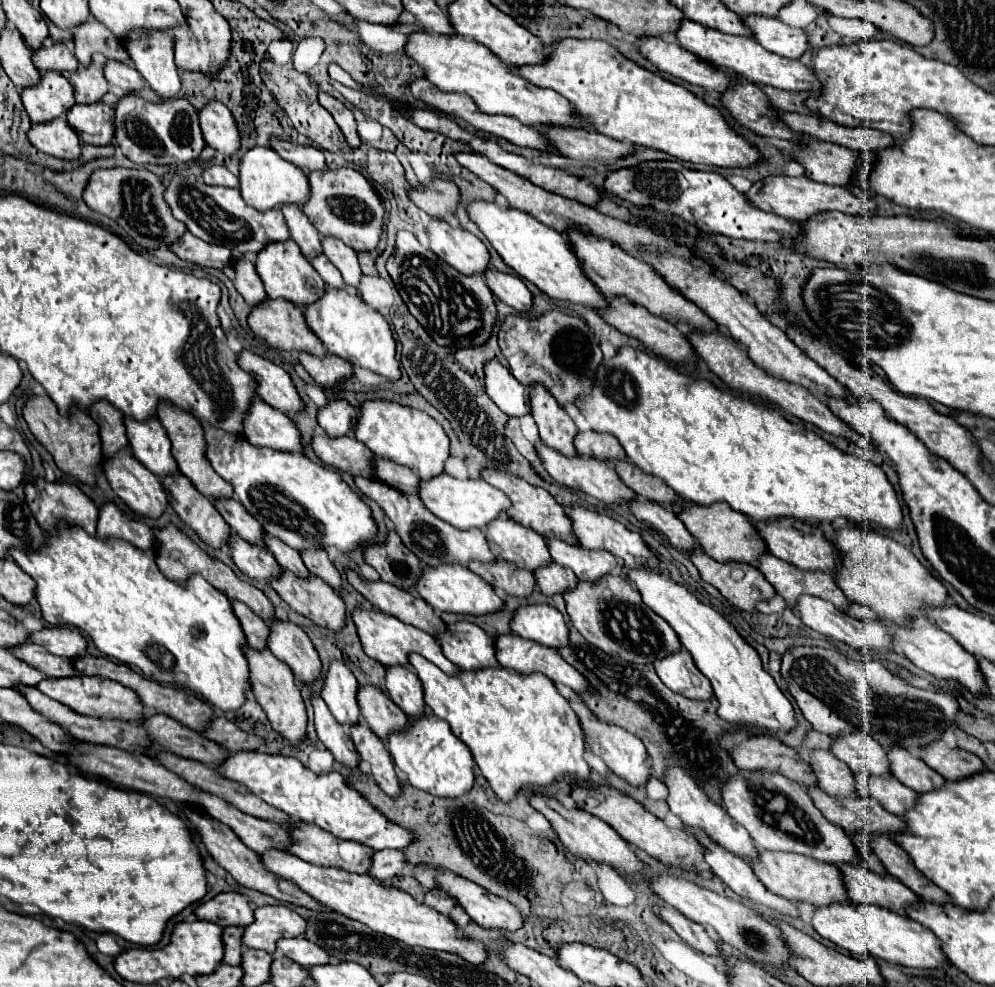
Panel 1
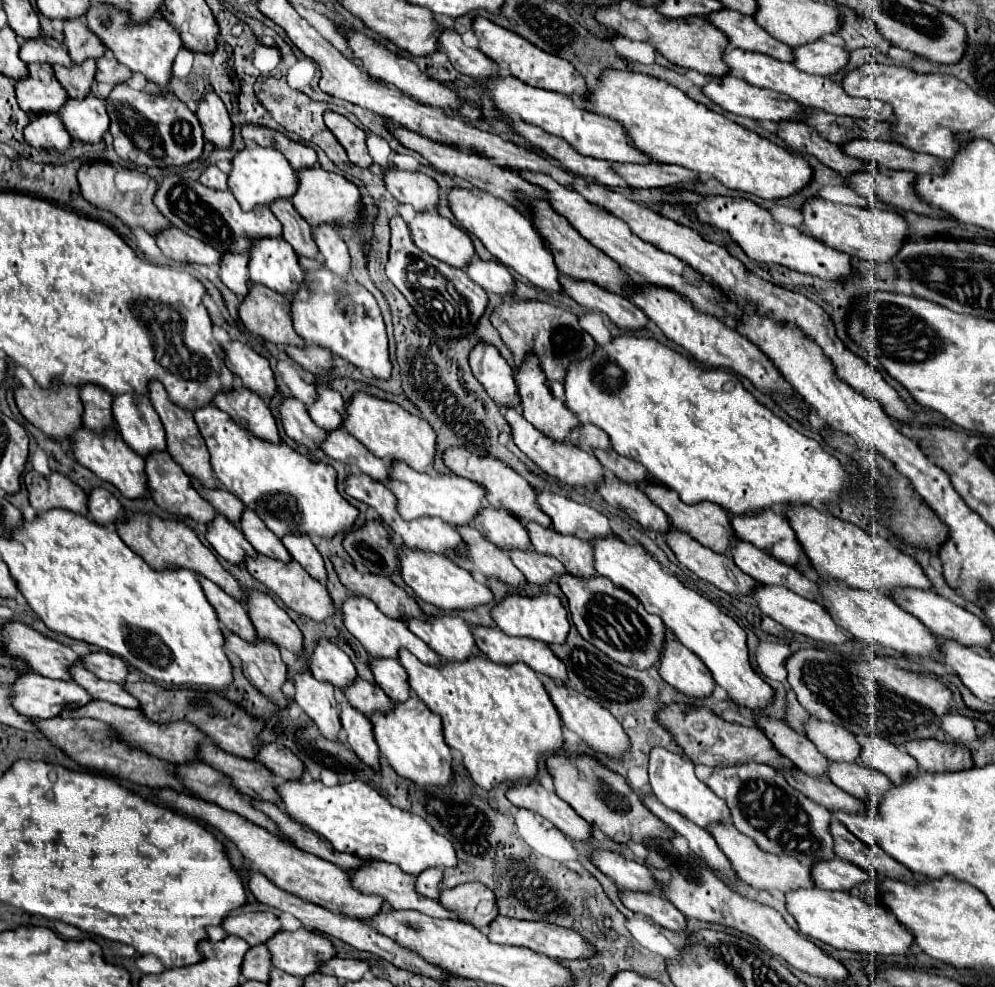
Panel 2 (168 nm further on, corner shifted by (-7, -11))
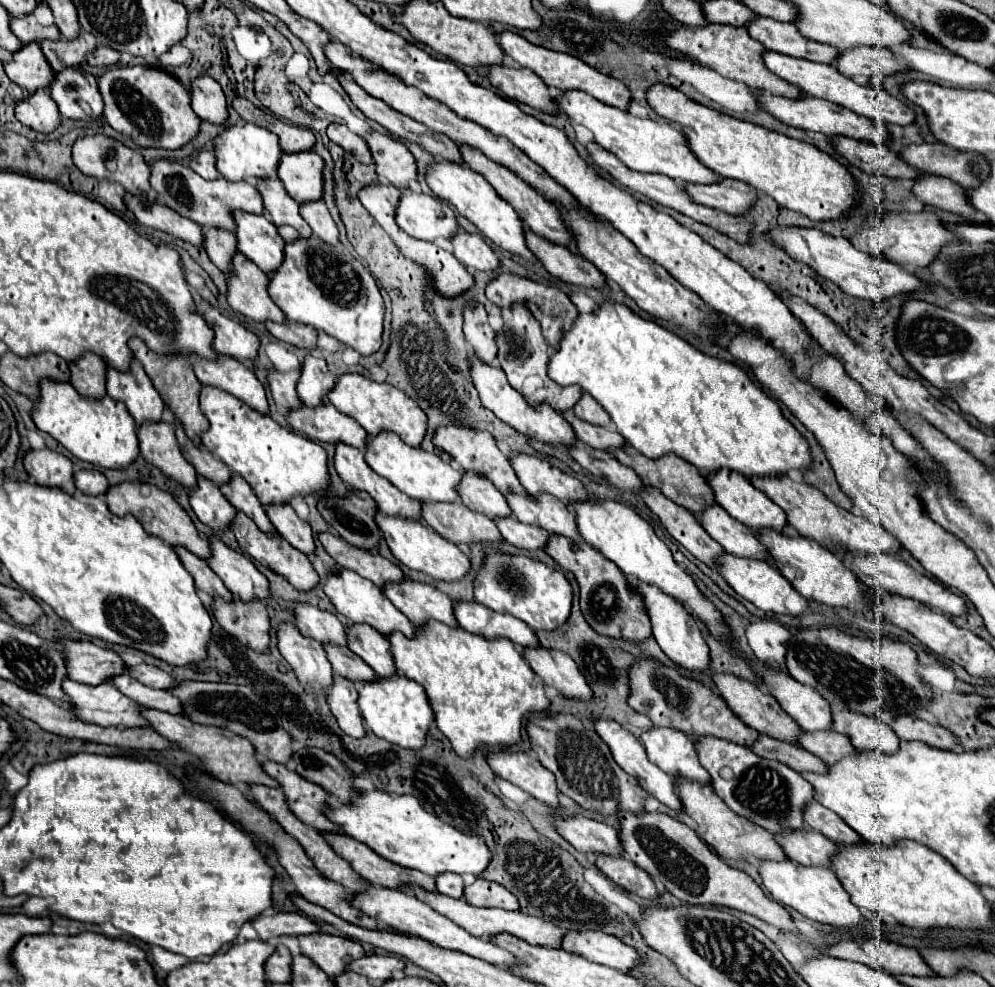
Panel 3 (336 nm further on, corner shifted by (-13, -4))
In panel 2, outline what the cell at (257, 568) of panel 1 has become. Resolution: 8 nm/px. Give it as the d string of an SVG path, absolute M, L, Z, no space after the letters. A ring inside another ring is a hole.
M217 513L217 517L213 517L211 525L207 525L205 537L207 537L209 545L229 563L243 565L247 555L255 557L255 549L243 537L239 525L231 525L231 521L227 521L227 517L219 517L219 513Z

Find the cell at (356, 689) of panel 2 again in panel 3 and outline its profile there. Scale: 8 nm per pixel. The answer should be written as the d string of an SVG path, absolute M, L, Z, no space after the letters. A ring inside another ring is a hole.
M325 646L325 652L333 666L333 672L339 674L341 678L355 682L357 686L365 682L373 682L377 678L371 666L365 664L361 658L357 658L357 654L353 654L349 648L341 650L341 646Z

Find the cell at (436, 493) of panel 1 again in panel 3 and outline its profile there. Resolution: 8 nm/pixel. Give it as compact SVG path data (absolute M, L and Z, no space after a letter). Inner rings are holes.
M377 434L369 436L365 450L367 464L383 478L387 478L393 486L397 486L409 498L417 498L423 502L455 502L459 500L457 486L461 484L461 470L455 470L447 462L443 462L437 454L429 454L421 448L411 448L401 442L395 434Z

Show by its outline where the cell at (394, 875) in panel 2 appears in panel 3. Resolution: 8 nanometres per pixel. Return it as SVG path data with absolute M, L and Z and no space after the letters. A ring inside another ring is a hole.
M407 884L403 888L403 892L409 892L409 894L415 894L421 902L425 902L427 906L431 906L435 912L439 914L445 914L449 920L453 920L457 926L465 928L469 934L473 936L491 936L491 934L497 934L497 932L509 932L513 936L519 936L523 940L527 940L529 944L539 944L539 946L553 946L553 948L559 948L561 946L561 936L563 936L563 930L553 926L551 922L545 922L541 918L535 918L535 916L525 916L521 912L507 912L507 910L499 910L499 908L477 908L477 906L471 906L467 904L465 900L457 900L457 898L449 898L445 894L439 894L439 892L429 892L421 886L413 886L413 884Z

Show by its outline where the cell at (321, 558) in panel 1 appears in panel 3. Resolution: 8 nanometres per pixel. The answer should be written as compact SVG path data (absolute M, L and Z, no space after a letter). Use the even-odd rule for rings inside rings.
M269 506L267 516L271 518L275 530L281 538L285 538L293 548L311 556L315 554L315 538L313 530L307 522L303 522L291 506Z

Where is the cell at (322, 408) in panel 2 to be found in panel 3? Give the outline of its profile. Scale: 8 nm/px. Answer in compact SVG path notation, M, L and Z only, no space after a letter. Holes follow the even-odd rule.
M309 354L305 358L301 378L297 384L299 398L303 400L305 406L317 408L323 404L323 398L327 398L329 390L335 386L335 376L327 368L325 358Z

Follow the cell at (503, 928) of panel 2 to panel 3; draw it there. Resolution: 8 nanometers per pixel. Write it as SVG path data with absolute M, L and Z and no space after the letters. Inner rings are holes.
M567 930L561 948L615 970L629 970L639 964L639 956L631 946L601 930Z

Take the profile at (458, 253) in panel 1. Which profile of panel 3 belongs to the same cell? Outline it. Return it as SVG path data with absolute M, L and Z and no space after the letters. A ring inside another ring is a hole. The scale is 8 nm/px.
M405 190L401 194L397 224L409 236L427 242L433 242L435 238L449 240L459 232L455 212L447 204L433 200L429 194L417 194L413 190Z

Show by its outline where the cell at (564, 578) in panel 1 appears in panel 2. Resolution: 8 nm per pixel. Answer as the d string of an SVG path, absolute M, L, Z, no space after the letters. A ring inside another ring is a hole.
M513 549L509 551L509 557L525 575L525 579L535 585L545 585L547 581L559 579L565 573L565 567L555 557L545 557L543 553L535 553L533 549Z

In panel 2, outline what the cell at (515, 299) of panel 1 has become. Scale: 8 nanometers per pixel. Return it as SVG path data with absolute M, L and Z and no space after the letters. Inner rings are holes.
M473 259L465 267L465 273L467 273L467 277L471 277L471 281L481 285L485 291L493 291L493 293L501 293L501 295L513 293L511 273L499 261L483 261L483 259L475 261Z

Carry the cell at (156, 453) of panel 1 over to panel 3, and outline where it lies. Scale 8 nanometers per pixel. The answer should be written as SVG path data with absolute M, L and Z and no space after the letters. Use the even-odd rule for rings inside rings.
M133 360L133 370L129 370L129 374L107 368L107 394L127 406L137 426L161 422L165 404L139 360Z

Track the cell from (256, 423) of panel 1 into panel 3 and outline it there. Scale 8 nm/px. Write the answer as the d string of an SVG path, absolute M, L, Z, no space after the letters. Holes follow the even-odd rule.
M219 356L215 362L197 358L193 370L203 386L221 388L239 398L241 402L245 402L247 406L251 406L255 412L269 414L263 384L257 380L253 370L249 370L243 362L229 356Z

